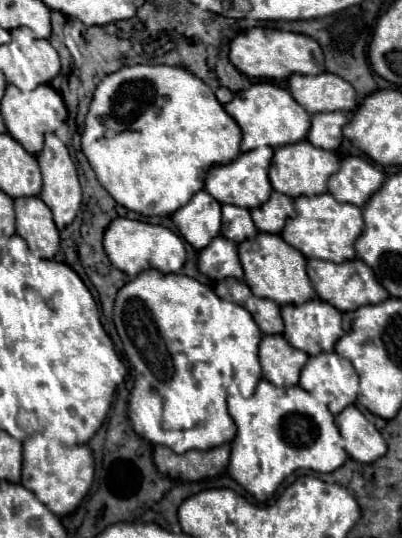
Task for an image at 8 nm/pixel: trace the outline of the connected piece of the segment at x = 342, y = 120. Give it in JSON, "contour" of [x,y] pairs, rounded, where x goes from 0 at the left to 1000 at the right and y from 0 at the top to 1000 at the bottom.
{"contour":[[[848,206],[789,210],[774,217],[774,240],[764,247],[764,262],[774,262],[794,277],[838,281],[853,262],[853,232],[863,229],[863,214]]]}

